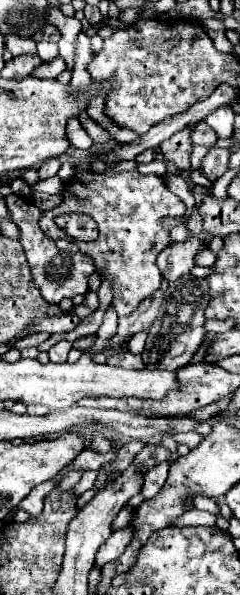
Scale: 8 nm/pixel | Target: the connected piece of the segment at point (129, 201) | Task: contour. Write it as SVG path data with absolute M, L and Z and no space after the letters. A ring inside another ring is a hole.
M137 170L124 171L112 176L95 172L84 173L75 183L64 187L64 202L53 210L53 220L59 214L81 212L91 214L99 228L99 238L87 242L76 240L79 250L93 258L95 270L111 282L113 308L119 316L131 314L141 300L151 296L159 284L161 274L155 258L163 248L171 244L165 218L181 218L187 208L167 188L162 177L155 174L139 174ZM113 186L113 188L104 188Z

